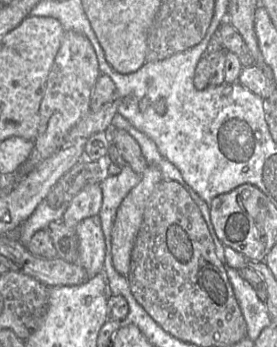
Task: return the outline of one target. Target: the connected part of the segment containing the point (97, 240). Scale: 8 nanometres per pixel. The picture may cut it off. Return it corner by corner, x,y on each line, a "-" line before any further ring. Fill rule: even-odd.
99,215
82,220
75,227
79,238
77,265
83,267
91,278
103,273
105,260
105,237

